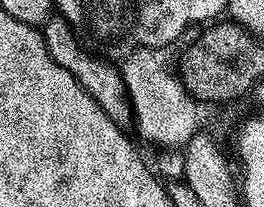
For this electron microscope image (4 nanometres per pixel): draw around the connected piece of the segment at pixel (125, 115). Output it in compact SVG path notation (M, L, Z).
M63 17L49 18L42 28L42 34L50 57L54 57L54 61L62 65L62 69L71 73L82 85L82 89L86 89L90 97L94 97L94 101L98 101L102 113L106 113L106 117L110 117L110 121L114 121L118 126L125 129L131 128L134 123L132 105L128 99L126 81L121 75L121 68L116 63L112 64L110 60L103 59L102 56L95 55L92 51L87 51L80 44L81 36Z

